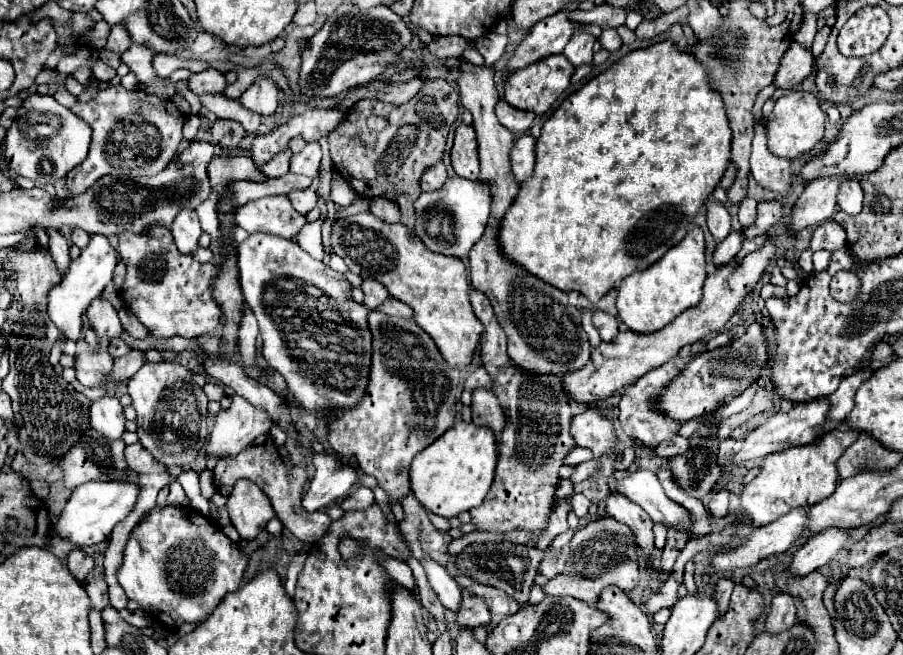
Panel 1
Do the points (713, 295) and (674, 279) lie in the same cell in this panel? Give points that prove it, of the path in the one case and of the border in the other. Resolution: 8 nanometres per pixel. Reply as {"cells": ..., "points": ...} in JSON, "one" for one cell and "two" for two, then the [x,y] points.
{"cells":"two","points":[[657,331],[663,330],[664,326],[667,326],[674,318],[683,314],[684,310],[692,309],[692,306],[700,303],[707,276]]}

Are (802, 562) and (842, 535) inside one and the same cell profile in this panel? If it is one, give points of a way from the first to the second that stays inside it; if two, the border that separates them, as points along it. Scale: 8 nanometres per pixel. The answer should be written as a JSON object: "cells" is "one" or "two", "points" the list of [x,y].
{"cells":"one","points":[[822,549]]}

